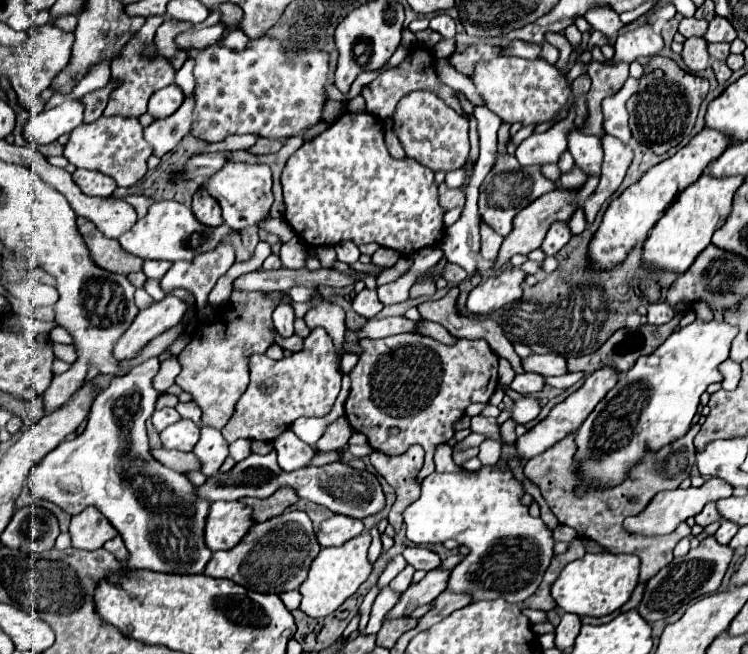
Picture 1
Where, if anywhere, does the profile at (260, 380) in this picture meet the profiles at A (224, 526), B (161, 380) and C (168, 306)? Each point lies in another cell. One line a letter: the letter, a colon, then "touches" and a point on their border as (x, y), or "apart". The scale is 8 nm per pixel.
A: apart
B: apart
C: apart

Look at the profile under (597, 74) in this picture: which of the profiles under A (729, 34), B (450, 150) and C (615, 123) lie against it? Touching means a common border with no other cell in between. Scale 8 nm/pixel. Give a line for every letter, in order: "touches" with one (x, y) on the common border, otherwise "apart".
A: apart
B: apart
C: touches (605, 98)

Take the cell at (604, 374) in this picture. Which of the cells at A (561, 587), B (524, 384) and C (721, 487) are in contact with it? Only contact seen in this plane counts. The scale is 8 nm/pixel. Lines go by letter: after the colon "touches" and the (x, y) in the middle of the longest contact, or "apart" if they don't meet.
A: apart
B: apart
C: apart

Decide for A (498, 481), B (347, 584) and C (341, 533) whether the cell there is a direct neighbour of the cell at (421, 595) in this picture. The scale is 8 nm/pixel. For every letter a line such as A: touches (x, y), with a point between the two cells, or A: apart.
A: touches (448, 580)
B: apart
C: apart

